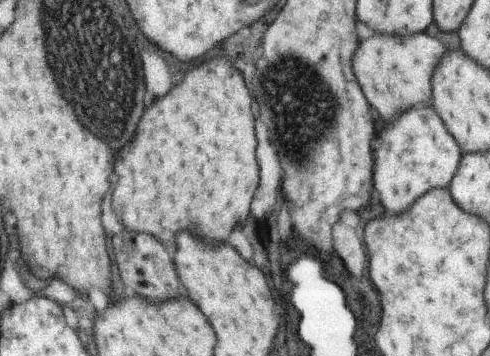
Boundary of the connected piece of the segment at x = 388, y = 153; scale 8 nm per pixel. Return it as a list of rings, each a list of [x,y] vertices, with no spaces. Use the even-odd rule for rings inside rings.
[[[426,105],[424,108],[414,108],[414,112],[402,114],[402,120],[395,119],[382,134],[380,134],[380,150],[378,150],[378,198],[386,212],[390,214],[402,214],[409,210],[423,195],[433,189],[448,189],[454,175],[457,174],[464,152],[460,150],[458,143],[446,130],[441,117],[432,108]]]

